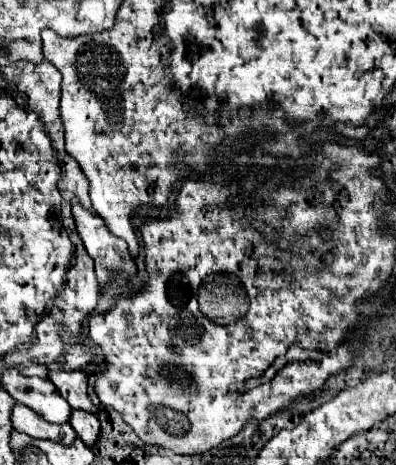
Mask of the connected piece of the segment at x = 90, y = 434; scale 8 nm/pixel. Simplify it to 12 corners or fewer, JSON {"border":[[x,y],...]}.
{"border":[[74,410],[70,424],[86,446],[94,446],[100,422],[94,414]]}

